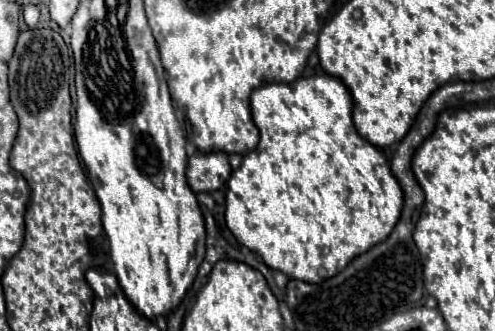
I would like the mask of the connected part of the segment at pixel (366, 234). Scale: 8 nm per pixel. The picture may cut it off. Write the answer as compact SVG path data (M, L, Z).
M325 74L325 76L297 78L291 84L269 84L269 88L267 86L261 86L261 88L253 90L249 104L251 104L253 122L255 122L261 138L259 138L257 148L243 158L241 168L235 170L231 174L231 178L229 178L229 184L227 184L227 206L225 206L225 222L227 222L227 228L233 232L233 236L237 238L239 244L243 244L249 250L261 254L261 258L265 260L265 264L269 268L281 270L283 274L287 274L289 278L295 278L295 280L320 284L327 278L331 278L341 272L355 256L367 252L369 248L373 248L375 244L383 242L391 234L391 230L397 224L399 214L401 214L403 192L401 192L395 176L391 174L389 162L387 164L387 160L383 158L383 152L378 147L371 146L369 142L365 142L365 140L359 138L359 134L357 134L357 130L353 126L353 120L351 120L353 100L351 100L351 94L343 86L341 80Z

